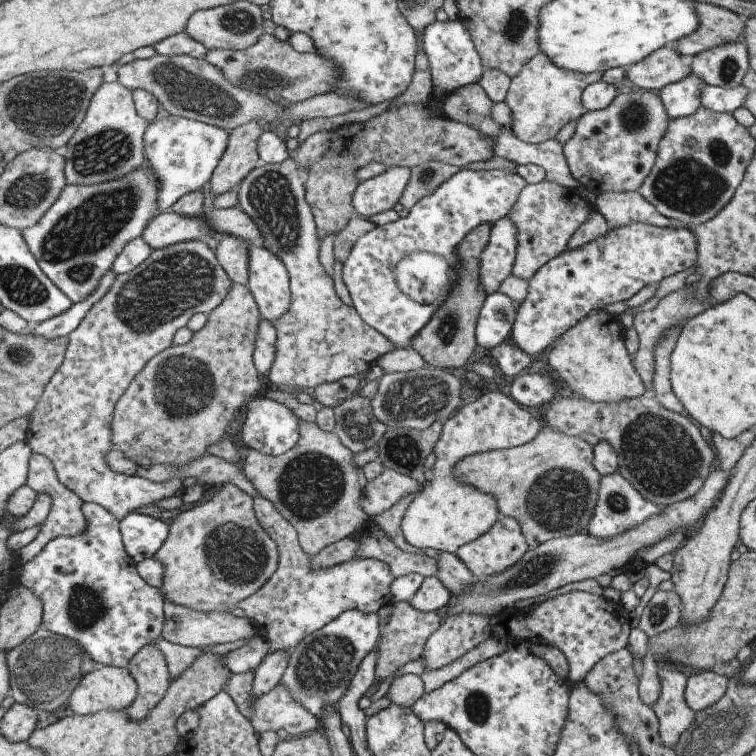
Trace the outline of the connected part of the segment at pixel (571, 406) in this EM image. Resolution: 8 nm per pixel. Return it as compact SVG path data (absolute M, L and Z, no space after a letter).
M646 393L627 401L596 403L571 396L556 394L554 400L549 403L545 412L545 424L551 430L572 437L582 437L585 434L593 434L599 440L608 442L615 451L618 461L617 472L641 495L641 498L652 502L654 505L664 507L693 496L704 483L711 472L713 462L712 448L701 437L698 425L685 413L668 411L651 393Z

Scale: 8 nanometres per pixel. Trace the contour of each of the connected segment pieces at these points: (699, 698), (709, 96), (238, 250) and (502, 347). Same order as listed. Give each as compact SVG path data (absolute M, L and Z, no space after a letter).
M703 670L686 678L685 704L695 713L717 702L725 692L728 679L713 671Z
M742 84L730 89L705 85L700 92L700 106L713 112L731 113L742 106L748 92Z
M227 235L221 237L215 246L215 258L219 266L225 271L231 282L246 286L248 281L248 268L246 244L237 237Z
M509 338L501 341L492 349L485 350L483 354L489 355L495 360L503 376L514 376L516 378L525 373L526 368L533 361L527 353L519 350L518 346Z

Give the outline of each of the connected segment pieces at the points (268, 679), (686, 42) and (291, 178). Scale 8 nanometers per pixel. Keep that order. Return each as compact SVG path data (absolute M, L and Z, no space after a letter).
M276 650L267 653L254 670L252 678L252 699L260 697L260 694L269 692L280 682L281 675L285 670L290 657L289 650Z
M694 2L692 9L698 20L696 29L670 45L679 55L693 56L717 45L741 40L744 22L734 12L700 2Z
M291 156L279 164L258 163L241 179L235 190L238 208L248 214L255 226L258 226L262 236L261 245L281 259L288 274L289 304L287 310L272 322L276 339L274 357L266 374L270 382L277 386L291 386L291 388L314 388L343 377L363 374L375 364L379 355L392 351L394 346L389 339L367 326L353 306L351 308L346 306L335 295L332 280L327 277L317 259L319 240L316 237L310 208L304 199L303 176Z

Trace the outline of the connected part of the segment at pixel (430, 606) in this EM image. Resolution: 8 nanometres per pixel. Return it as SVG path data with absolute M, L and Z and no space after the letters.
M424 577L417 592L407 602L417 610L440 613L445 612L450 594L437 577Z

